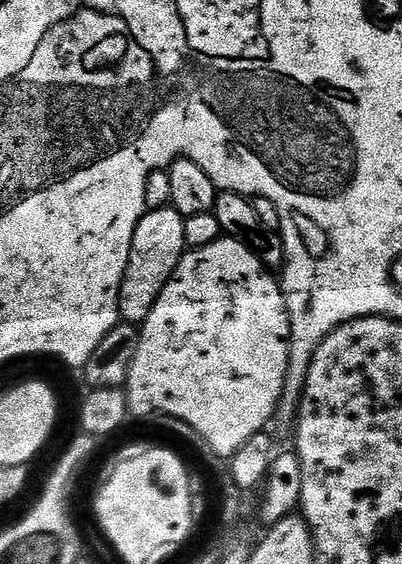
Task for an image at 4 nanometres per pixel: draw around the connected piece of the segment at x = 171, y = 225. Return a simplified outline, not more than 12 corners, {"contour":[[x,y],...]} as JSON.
{"contour":[[170,206],[144,212],[119,291],[142,326],[187,248]]}

